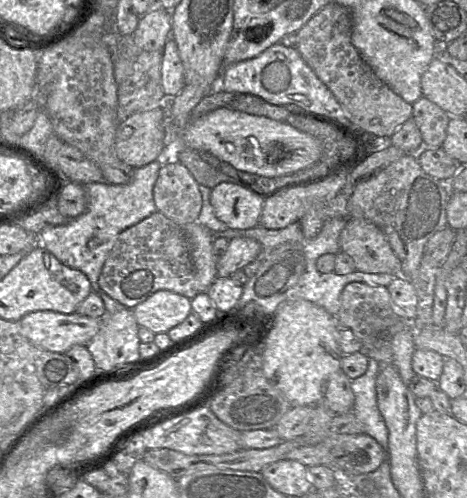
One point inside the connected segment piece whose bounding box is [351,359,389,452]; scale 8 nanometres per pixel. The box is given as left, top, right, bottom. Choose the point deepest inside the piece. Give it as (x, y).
(366, 409)

